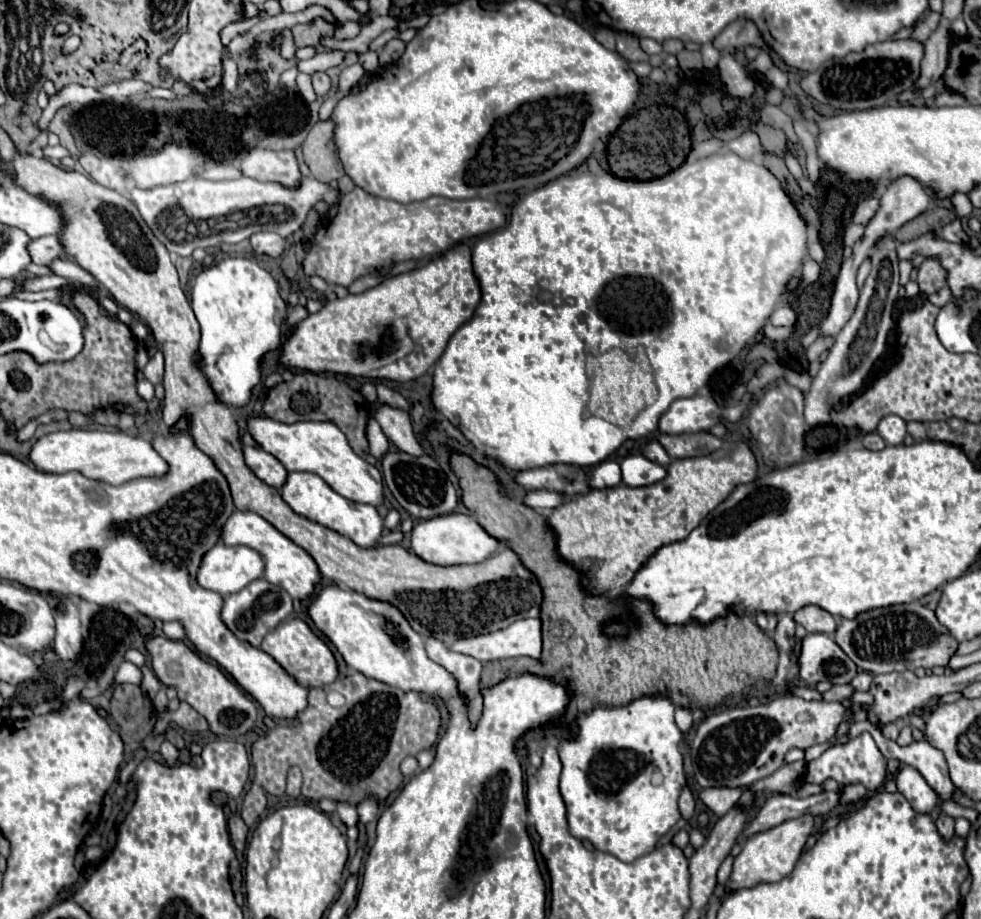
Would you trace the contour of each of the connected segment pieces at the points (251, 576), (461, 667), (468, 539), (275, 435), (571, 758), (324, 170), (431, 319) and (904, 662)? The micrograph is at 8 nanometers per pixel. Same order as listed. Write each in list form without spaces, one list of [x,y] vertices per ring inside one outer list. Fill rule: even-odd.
[[[216,544],[202,560],[198,584],[228,596],[242,590],[252,580],[262,578],[262,570],[262,556],[254,548]]]
[[[432,636],[426,640],[426,652],[434,662],[454,674],[454,678],[458,680],[460,694],[468,700],[468,718],[472,724],[476,724],[482,714],[482,696],[478,686],[482,664],[476,658],[470,658],[468,654],[448,650],[438,638]]]
[[[442,514],[438,518],[422,520],[412,528],[412,550],[416,556],[420,556],[426,562],[438,564],[438,566],[452,566],[452,564],[476,564],[486,560],[488,556],[500,552],[506,546],[506,542],[490,536],[478,520],[470,514]]]
[[[252,418],[248,420],[252,438],[262,450],[276,456],[288,472],[314,472],[318,474],[334,492],[346,500],[358,504],[380,506],[384,502],[384,484],[376,466],[368,464],[364,458],[356,456],[346,440],[346,436],[332,422],[296,422],[282,424],[272,418]]]
[[[644,696],[644,698],[638,698],[634,702],[630,702],[628,706],[620,706],[620,708],[594,708],[592,712],[588,714],[582,714],[578,716],[578,736],[570,736],[568,740],[562,742],[560,746],[560,762],[562,762],[562,774],[560,774],[560,794],[564,798],[564,804],[566,804],[566,818],[568,818],[568,828],[570,828],[570,834],[578,840],[588,840],[592,842],[592,846],[596,850],[602,850],[602,852],[608,852],[608,854],[614,854],[616,858],[624,860],[624,862],[632,862],[636,860],[638,856],[642,854],[648,854],[656,848],[658,840],[680,820],[680,812],[678,812],[678,796],[680,792],[686,788],[686,774],[684,774],[684,760],[682,760],[682,754],[680,754],[680,744],[682,740],[682,732],[678,730],[676,722],[674,722],[674,704],[664,698],[664,696]]]
[[[330,120],[314,124],[302,144],[302,156],[306,166],[310,168],[310,174],[326,184],[344,176],[344,168],[332,142],[332,128],[334,126]]]
[[[456,244],[450,250],[446,250],[442,256],[430,260],[426,266],[410,270],[410,272],[402,272],[390,278],[384,278],[380,284],[376,284],[374,288],[368,288],[360,294],[348,294],[346,298],[336,298],[332,302],[328,302],[320,312],[316,314],[308,314],[302,322],[298,322],[296,330],[292,332],[292,336],[288,338],[288,342],[282,346],[282,364],[290,366],[290,368],[300,368],[300,370],[310,370],[310,372],[330,372],[330,374],[346,374],[346,376],[356,376],[356,378],[370,378],[370,380],[394,380],[394,382],[408,382],[408,380],[416,380],[422,374],[428,372],[428,368],[440,358],[440,354],[444,352],[448,338],[454,334],[454,330],[458,330],[458,326],[462,326],[464,322],[468,322],[476,310],[480,302],[480,284],[478,278],[474,276],[472,270],[472,252],[466,244]]]
[[[918,600],[910,604],[894,604],[878,610],[864,612],[854,620],[840,620],[836,630],[836,642],[846,656],[870,674],[902,672],[916,668],[946,668],[950,658],[958,652],[958,640],[950,638],[950,630],[942,626],[936,614],[922,606]]]

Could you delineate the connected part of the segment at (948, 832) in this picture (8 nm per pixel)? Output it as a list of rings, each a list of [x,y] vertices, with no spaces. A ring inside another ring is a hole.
[[[940,814],[938,820],[936,820],[936,826],[938,826],[938,832],[942,834],[944,842],[950,842],[952,836],[954,836],[954,820],[944,816],[944,814]]]

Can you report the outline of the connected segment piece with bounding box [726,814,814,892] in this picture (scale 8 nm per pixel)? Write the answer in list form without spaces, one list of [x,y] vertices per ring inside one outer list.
[[[804,814],[796,820],[786,820],[776,828],[770,828],[766,832],[760,832],[760,834],[754,834],[752,838],[748,838],[746,844],[742,846],[740,854],[734,858],[734,868],[726,882],[726,892],[750,888],[760,882],[782,880],[786,874],[790,874],[794,870],[794,864],[800,858],[800,852],[808,840],[808,836],[812,834],[812,828],[814,828],[814,818],[810,814]]]

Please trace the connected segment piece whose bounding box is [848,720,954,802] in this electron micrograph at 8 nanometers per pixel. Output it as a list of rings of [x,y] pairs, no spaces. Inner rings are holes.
[[[867,720],[851,725],[848,735],[853,739],[861,733],[861,730],[868,731],[872,735],[874,740],[876,740],[876,744],[878,744],[878,748],[880,748],[880,752],[886,758],[896,758],[902,764],[914,766],[922,774],[922,778],[932,786],[932,790],[938,794],[938,798],[942,802],[952,800],[954,784],[952,784],[950,776],[948,776],[946,760],[944,760],[942,752],[936,750],[930,742],[920,740],[920,742],[912,742],[910,746],[902,748],[896,742],[886,740],[882,736],[882,732],[878,730],[878,727],[872,725]]]

